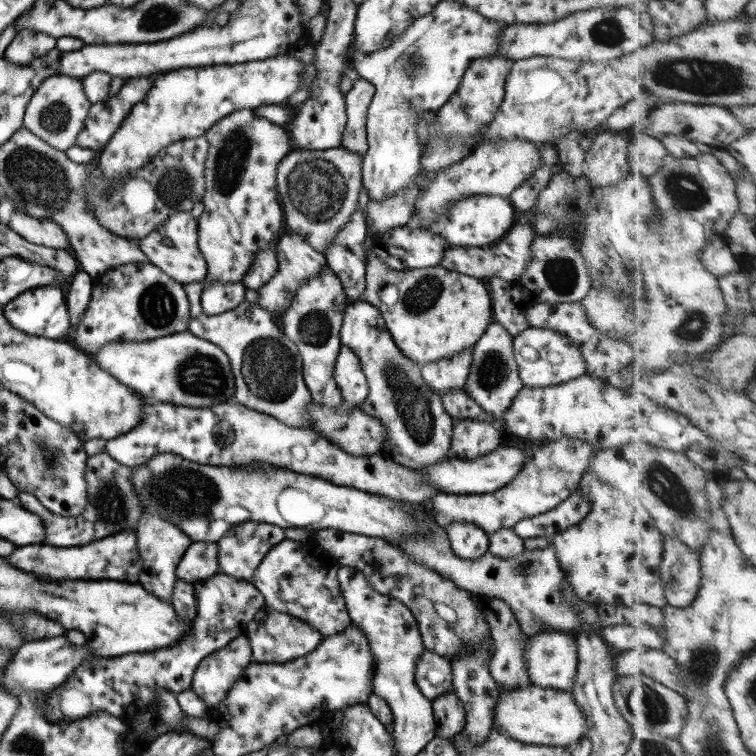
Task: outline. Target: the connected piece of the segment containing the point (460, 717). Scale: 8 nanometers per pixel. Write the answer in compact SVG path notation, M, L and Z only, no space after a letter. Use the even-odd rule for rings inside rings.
M452 690L433 700L432 704L437 726L436 736L446 739L454 738L466 724L466 712L462 708L460 698Z

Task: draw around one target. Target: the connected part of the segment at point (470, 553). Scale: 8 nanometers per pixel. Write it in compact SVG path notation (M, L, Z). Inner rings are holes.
M454 521L445 530L452 552L461 559L478 559L489 550L489 534L474 523Z

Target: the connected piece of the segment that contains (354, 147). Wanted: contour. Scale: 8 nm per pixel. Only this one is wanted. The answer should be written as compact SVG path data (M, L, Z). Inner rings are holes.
M361 77L354 81L352 89L345 94L347 122L341 146L358 154L360 158L369 148L366 121L374 93L374 84Z

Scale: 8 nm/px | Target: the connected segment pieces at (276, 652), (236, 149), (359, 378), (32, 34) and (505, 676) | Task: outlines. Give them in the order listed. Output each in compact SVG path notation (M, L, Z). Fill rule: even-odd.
M265 606L258 612L255 618L248 623L246 636L249 640L252 654L258 662L290 662L300 656L312 652L321 642L324 636L314 627L298 618L276 612Z
M240 109L225 116L214 124L204 135L210 149L206 157L205 191L202 197L203 212L198 218L198 244L204 260L207 262L208 274L203 281L206 283L233 283L242 281L250 269L256 251L270 246L278 230L284 224L282 196L277 192L276 177L278 163L292 150L291 135L283 125L256 115L254 109Z
M342 346L334 364L334 381L340 389L345 405L362 405L369 394L367 378L359 359L350 348Z
M24 29L16 33L14 40L4 51L4 58L16 64L26 64L44 56L56 46L57 38L46 33Z
M473 593L476 605L485 613L486 623L490 627L490 636L494 642L495 650L490 658L490 674L497 684L502 684L506 688L520 689L530 687L530 675L526 669L526 659L524 659L524 646L529 640L529 636L522 631L519 622L515 619L511 607L502 599L482 596L480 593Z

